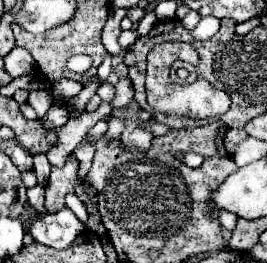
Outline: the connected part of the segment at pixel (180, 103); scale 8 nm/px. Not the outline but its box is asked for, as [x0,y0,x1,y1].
[146,41,230,119]

